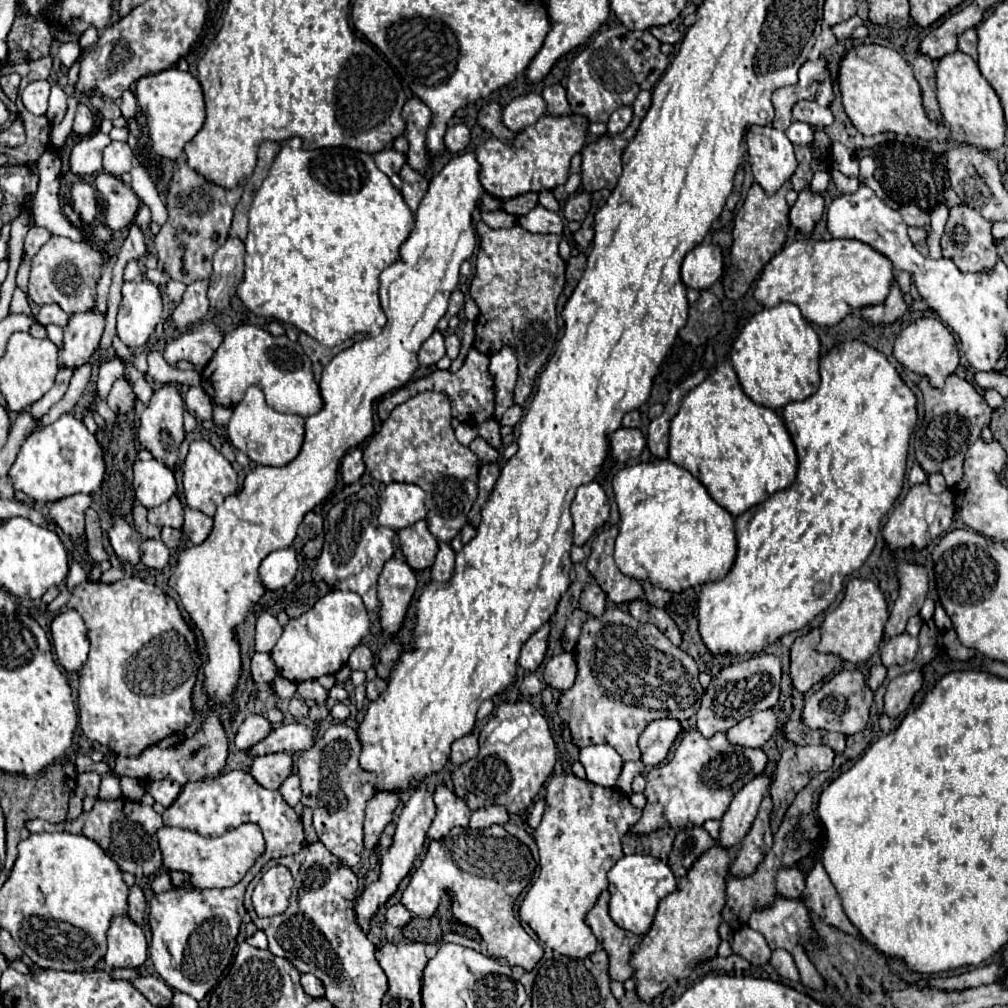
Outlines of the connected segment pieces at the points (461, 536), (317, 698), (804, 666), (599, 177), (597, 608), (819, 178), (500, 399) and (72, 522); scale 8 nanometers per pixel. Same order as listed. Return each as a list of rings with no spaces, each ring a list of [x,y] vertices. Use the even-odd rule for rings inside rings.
[[[466,523],[464,527],[462,527],[462,531],[452,539],[452,547],[454,547],[454,551],[460,551],[472,537],[476,535],[476,529],[474,529],[474,525],[472,523]]]
[[[317,680],[298,683],[296,692],[306,701],[311,700],[320,705],[326,704],[328,692]]]
[[[812,629],[806,635],[800,635],[792,645],[792,665],[790,677],[798,691],[808,691],[814,683],[822,681],[826,675],[834,673],[842,659],[828,653],[818,653],[816,645],[820,643],[820,629]]]
[[[640,91],[636,101],[634,101],[634,105],[632,105],[632,109],[634,109],[634,117],[632,117],[630,125],[626,127],[626,131],[622,131],[622,133],[618,133],[614,137],[602,135],[602,137],[598,137],[596,141],[592,141],[592,143],[588,143],[584,147],[584,151],[582,151],[582,187],[584,187],[584,191],[588,191],[588,193],[600,191],[600,189],[610,189],[612,191],[616,187],[616,181],[618,181],[618,177],[622,173],[622,153],[624,153],[628,141],[638,131],[640,121],[644,119],[644,115],[650,109],[650,93],[648,91]]]
[[[590,581],[584,589],[582,589],[582,597],[580,597],[580,609],[584,609],[586,613],[600,617],[604,613],[606,607],[606,593],[600,589],[600,585],[596,581]]]
[[[816,171],[816,173],[814,173],[814,179],[812,179],[812,183],[810,183],[810,187],[812,187],[812,191],[822,193],[822,191],[826,189],[828,181],[830,181],[830,173],[826,173],[826,171]]]
[[[504,347],[490,357],[490,375],[496,383],[496,419],[514,405],[514,385],[516,385],[516,353],[512,347]]]
[[[78,493],[48,503],[48,513],[58,523],[58,527],[62,527],[62,531],[74,539],[84,533],[84,511],[88,509],[88,505],[90,497]]]

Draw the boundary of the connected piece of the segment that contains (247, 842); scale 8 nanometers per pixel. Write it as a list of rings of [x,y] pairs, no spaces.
[[[244,823],[220,837],[202,837],[180,827],[164,827],[158,831],[158,841],[164,867],[186,873],[186,885],[192,889],[224,889],[236,885],[264,851],[264,837],[256,823]]]

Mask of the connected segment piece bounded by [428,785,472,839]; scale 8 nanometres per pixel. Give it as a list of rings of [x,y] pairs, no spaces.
[[[440,785],[434,791],[436,803],[436,817],[428,829],[430,839],[442,839],[452,827],[468,827],[472,811],[468,809],[466,801],[456,797],[448,787]]]

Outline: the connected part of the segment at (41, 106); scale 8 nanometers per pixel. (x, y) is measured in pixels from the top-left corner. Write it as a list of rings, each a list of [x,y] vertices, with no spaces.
[[[34,81],[24,89],[24,107],[34,115],[46,115],[48,111],[48,97],[50,97],[50,83],[48,81]]]

